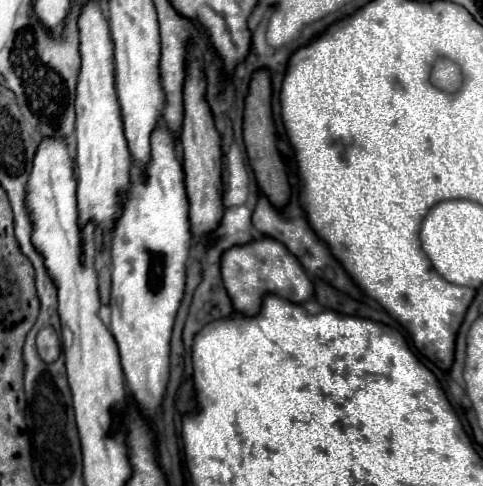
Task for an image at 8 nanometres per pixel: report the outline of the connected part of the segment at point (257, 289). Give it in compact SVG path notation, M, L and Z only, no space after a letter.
M269 236L225 250L221 256L221 276L235 310L249 316L257 312L257 308L261 306L261 296L265 296L265 292L273 292L297 304L313 298L313 284L299 260L285 248L285 244Z

